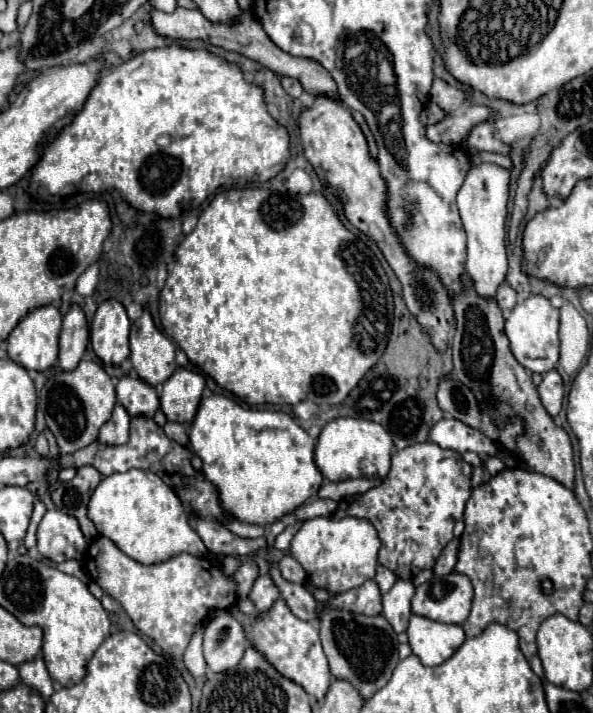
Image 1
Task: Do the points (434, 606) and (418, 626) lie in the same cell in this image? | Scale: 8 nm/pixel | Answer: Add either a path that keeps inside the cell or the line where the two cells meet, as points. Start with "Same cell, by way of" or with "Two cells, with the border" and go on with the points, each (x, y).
Two cells, with the border (412, 614), (424, 616), (425, 618), (430, 618), (431, 620), (442, 622), (445, 624), (462, 625)

